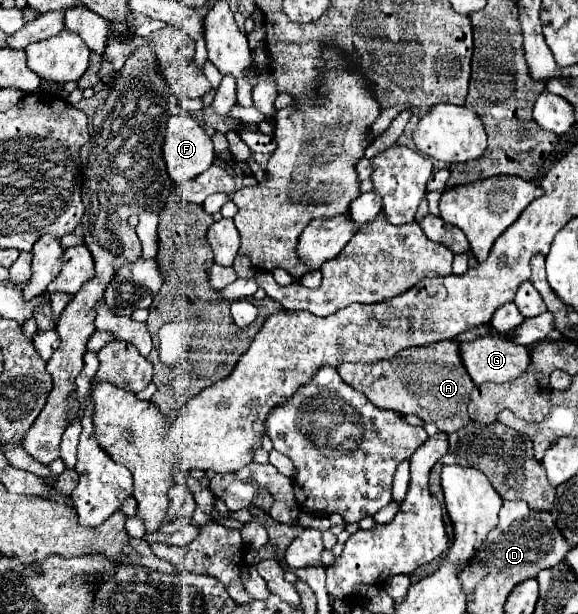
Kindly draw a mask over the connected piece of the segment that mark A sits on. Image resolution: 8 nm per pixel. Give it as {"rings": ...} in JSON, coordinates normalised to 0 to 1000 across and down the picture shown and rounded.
{"rings":[[[785,554],[706,567],[675,586],[647,593],[588,593],[585,609],[602,629],[626,638],[647,661],[685,674],[716,674],[737,691],[754,691],[754,697],[768,707],[782,707],[813,687],[806,664],[820,622],[810,616],[792,573],[792,557]]]}

